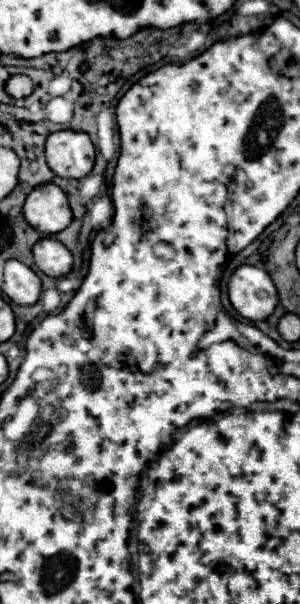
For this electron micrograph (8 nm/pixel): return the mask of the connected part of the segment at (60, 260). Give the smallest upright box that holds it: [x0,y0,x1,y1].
[34,239,72,277]

